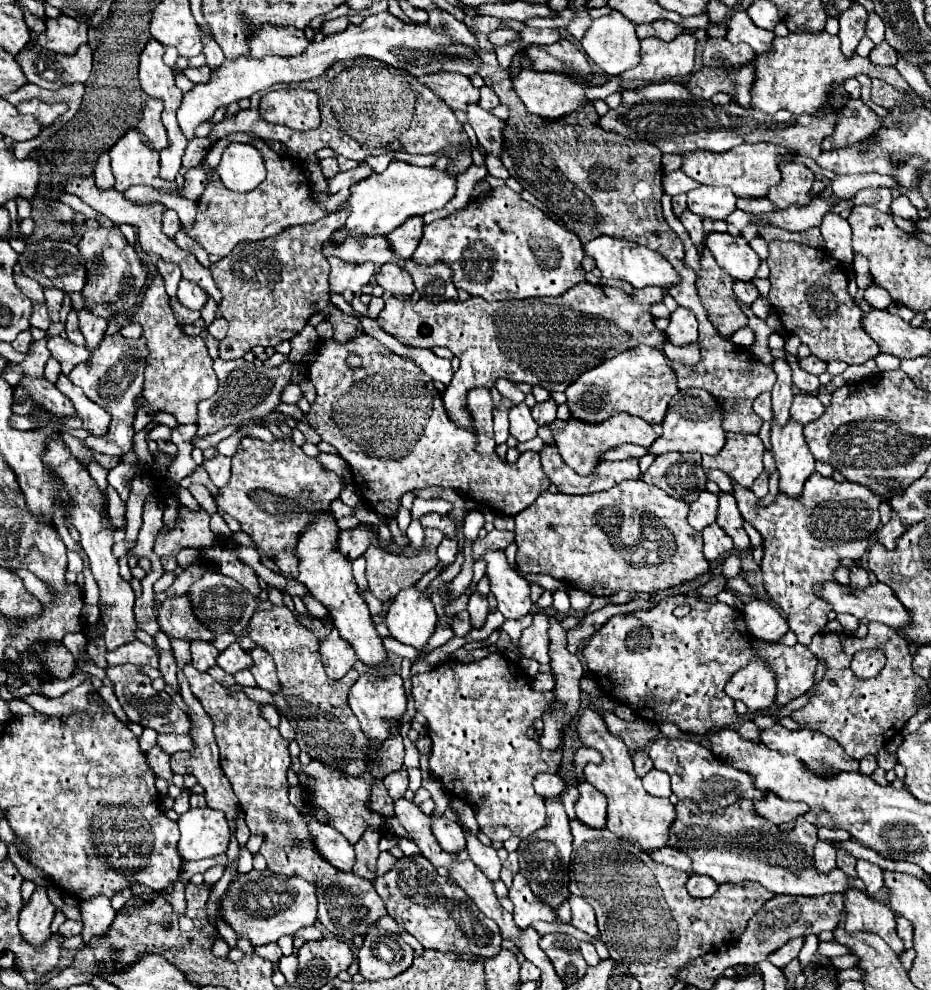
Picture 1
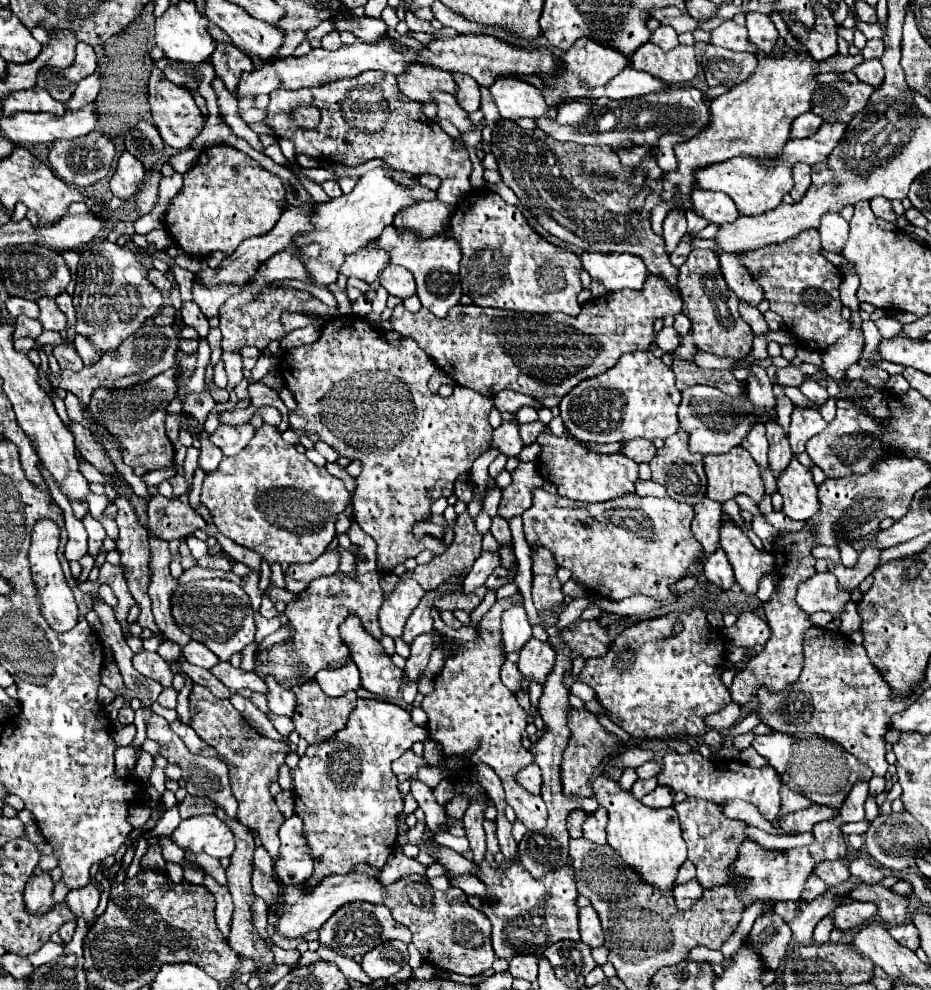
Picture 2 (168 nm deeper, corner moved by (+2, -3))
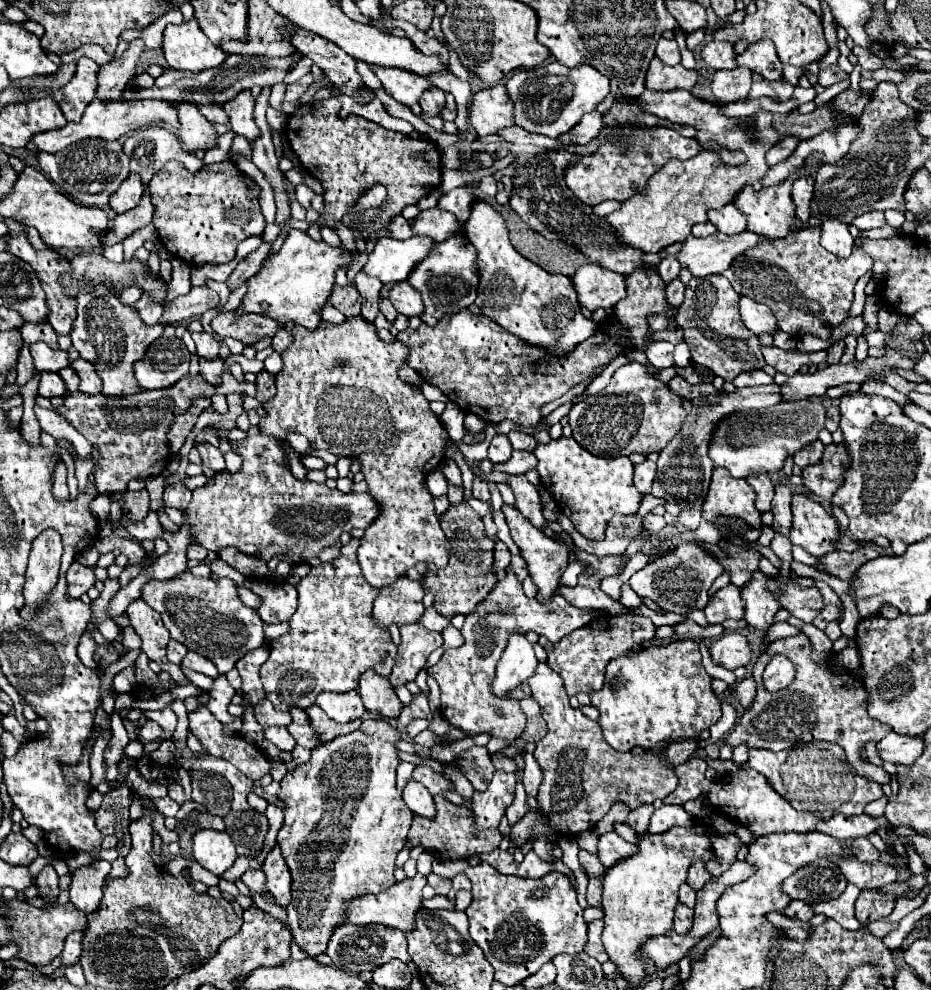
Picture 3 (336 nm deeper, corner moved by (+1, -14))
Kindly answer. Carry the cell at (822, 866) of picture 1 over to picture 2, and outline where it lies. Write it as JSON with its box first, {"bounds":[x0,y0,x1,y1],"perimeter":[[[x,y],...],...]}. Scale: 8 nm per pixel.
{"bounds":[802,874,828,900],"perimeter":[[[810,874],[808,882],[806,882],[806,888],[804,888],[804,892],[802,892],[802,898],[804,898],[804,900],[814,900],[818,894],[826,892],[826,888],[828,888],[828,884],[826,884],[820,876]]]}

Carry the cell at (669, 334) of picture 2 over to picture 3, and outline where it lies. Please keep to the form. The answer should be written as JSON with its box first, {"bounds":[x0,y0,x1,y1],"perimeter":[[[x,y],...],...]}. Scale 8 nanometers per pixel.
{"bounds":[645,341,675,371],"perimeter":[[[665,341],[649,343],[647,349],[645,349],[645,355],[647,355],[649,363],[651,363],[657,371],[675,365],[675,363],[673,363],[673,345],[671,345],[671,343],[665,343]]]}

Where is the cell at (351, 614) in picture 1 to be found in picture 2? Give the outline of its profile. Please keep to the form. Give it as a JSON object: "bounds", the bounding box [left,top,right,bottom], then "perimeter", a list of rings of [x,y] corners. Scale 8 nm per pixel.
{"bounds":[340,614,402,698],"perimeter":[[[350,614],[342,624],[340,624],[340,638],[346,642],[348,650],[350,650],[350,656],[352,660],[356,662],[358,670],[360,670],[360,678],[362,678],[362,686],[370,692],[374,692],[376,696],[382,696],[382,698],[394,698],[398,692],[400,692],[400,686],[402,686],[402,670],[398,666],[394,666],[394,662],[390,660],[390,656],[384,652],[382,644],[372,638],[364,626],[362,626],[362,620],[356,616],[356,614]]]}

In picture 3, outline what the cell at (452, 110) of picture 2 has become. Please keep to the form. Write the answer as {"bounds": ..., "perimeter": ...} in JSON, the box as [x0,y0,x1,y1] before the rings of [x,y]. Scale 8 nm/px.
{"bounds":[419,87,445,117],"perimeter":[[[437,87],[427,89],[427,91],[421,95],[421,99],[419,99],[419,105],[421,105],[421,109],[423,109],[423,115],[427,115],[427,117],[437,117],[439,111],[443,109],[443,105],[445,105],[445,99],[441,99],[441,97],[445,97],[445,91],[441,91],[441,89],[437,89]]]}

